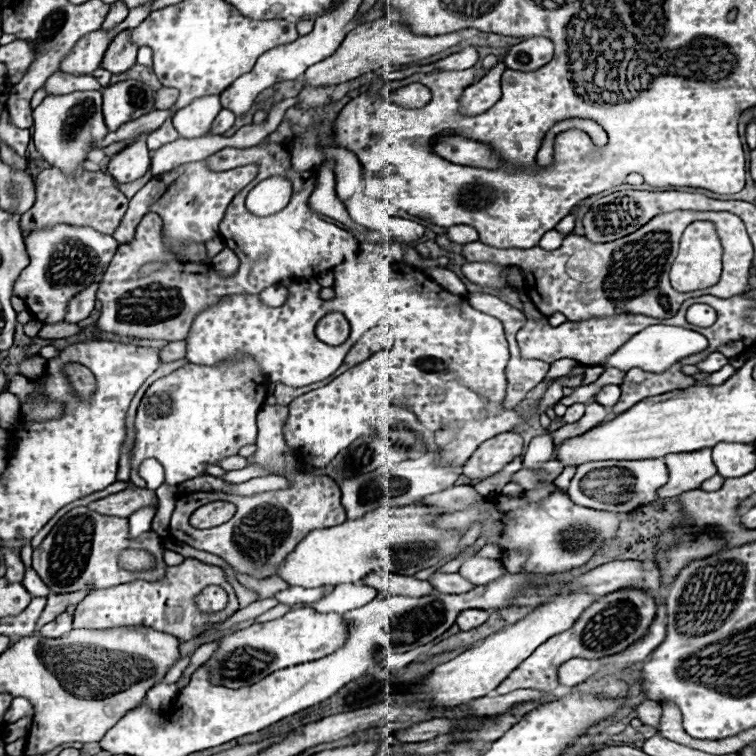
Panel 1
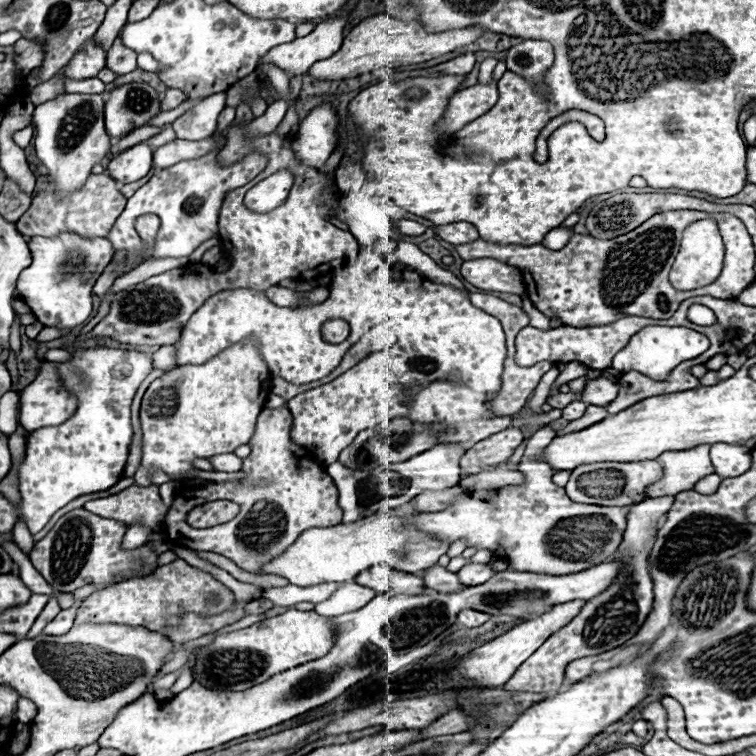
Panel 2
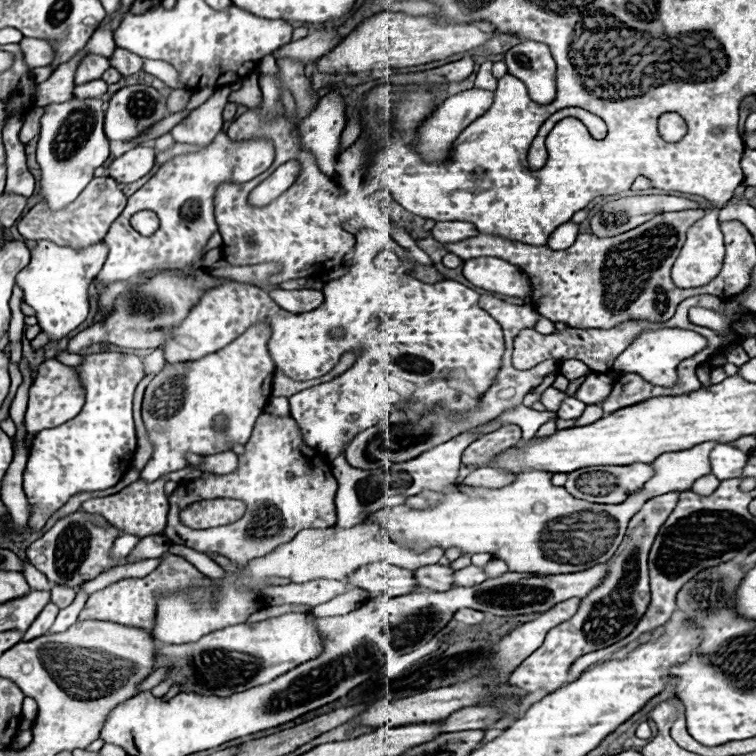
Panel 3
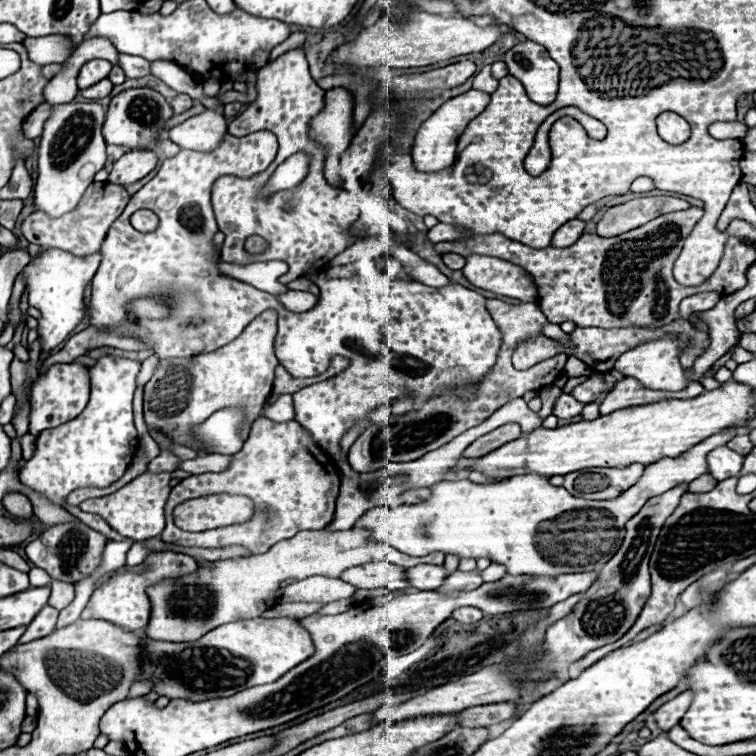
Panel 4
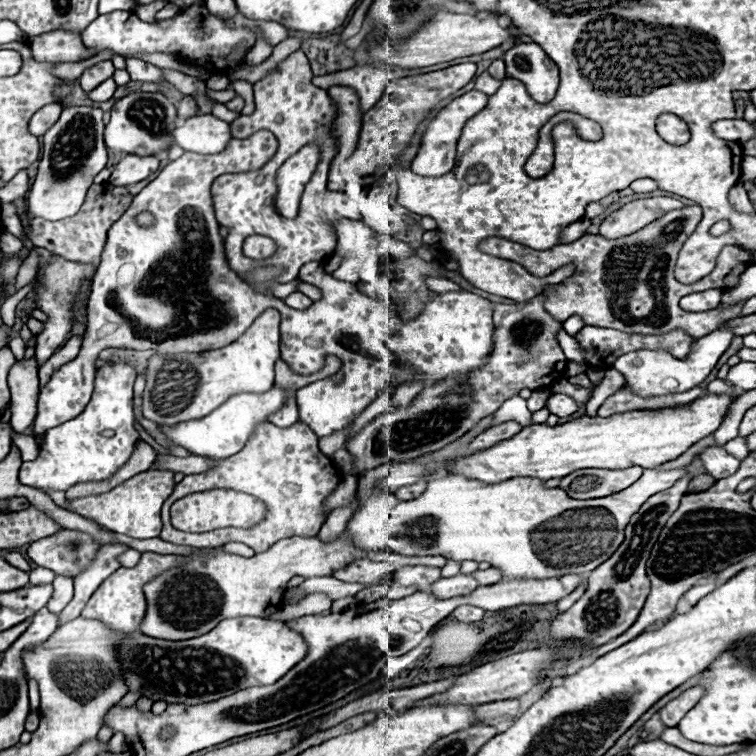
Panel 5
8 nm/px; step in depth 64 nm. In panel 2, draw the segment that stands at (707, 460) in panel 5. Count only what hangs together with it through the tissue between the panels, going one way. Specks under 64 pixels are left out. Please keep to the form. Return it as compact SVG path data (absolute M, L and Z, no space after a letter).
M712 444L710 448L710 460L714 466L714 472L720 478L736 478L744 474L752 464L752 454L748 448L740 444Z

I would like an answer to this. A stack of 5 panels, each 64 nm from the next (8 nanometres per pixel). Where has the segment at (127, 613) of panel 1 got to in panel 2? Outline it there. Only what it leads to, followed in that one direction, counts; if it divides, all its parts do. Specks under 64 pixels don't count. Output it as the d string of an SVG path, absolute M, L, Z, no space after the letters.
M178 558L170 564L156 568L154 574L146 578L128 578L90 594L80 606L76 624L112 622L112 624L126 624L126 626L144 626L148 630L162 632L164 626L178 622L178 614L182 610L192 610L198 614L220 614L224 612L224 608L230 608L232 600L234 596L224 584L216 582L210 574L192 568L190 564Z

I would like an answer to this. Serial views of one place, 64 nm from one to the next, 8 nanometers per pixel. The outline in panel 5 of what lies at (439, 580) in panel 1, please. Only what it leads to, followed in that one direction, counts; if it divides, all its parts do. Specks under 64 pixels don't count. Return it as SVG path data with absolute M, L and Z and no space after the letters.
M402 566L392 572L392 578L388 584L396 586L420 586L422 590L432 584L432 580L440 578L438 568L428 568L428 566Z

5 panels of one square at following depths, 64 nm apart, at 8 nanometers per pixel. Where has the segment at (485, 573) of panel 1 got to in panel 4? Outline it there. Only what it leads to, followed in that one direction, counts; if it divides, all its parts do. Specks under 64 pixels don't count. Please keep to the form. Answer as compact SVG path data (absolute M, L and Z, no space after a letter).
M458 570L458 572L450 574L444 580L444 584L438 588L438 592L450 594L450 592L456 592L456 590L474 590L480 584L482 584L482 578L480 578L480 574L476 570L472 570L472 572L460 572Z

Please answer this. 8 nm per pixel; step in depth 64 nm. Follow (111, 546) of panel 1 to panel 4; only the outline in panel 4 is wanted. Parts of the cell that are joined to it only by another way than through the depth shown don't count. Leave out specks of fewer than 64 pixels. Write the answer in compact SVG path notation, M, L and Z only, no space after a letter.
M56 524L48 532L44 532L44 536L26 546L26 556L34 566L44 568L54 580L74 584L76 580L82 580L84 576L88 576L88 572L94 572L98 568L106 542L106 536L88 528L86 524Z

